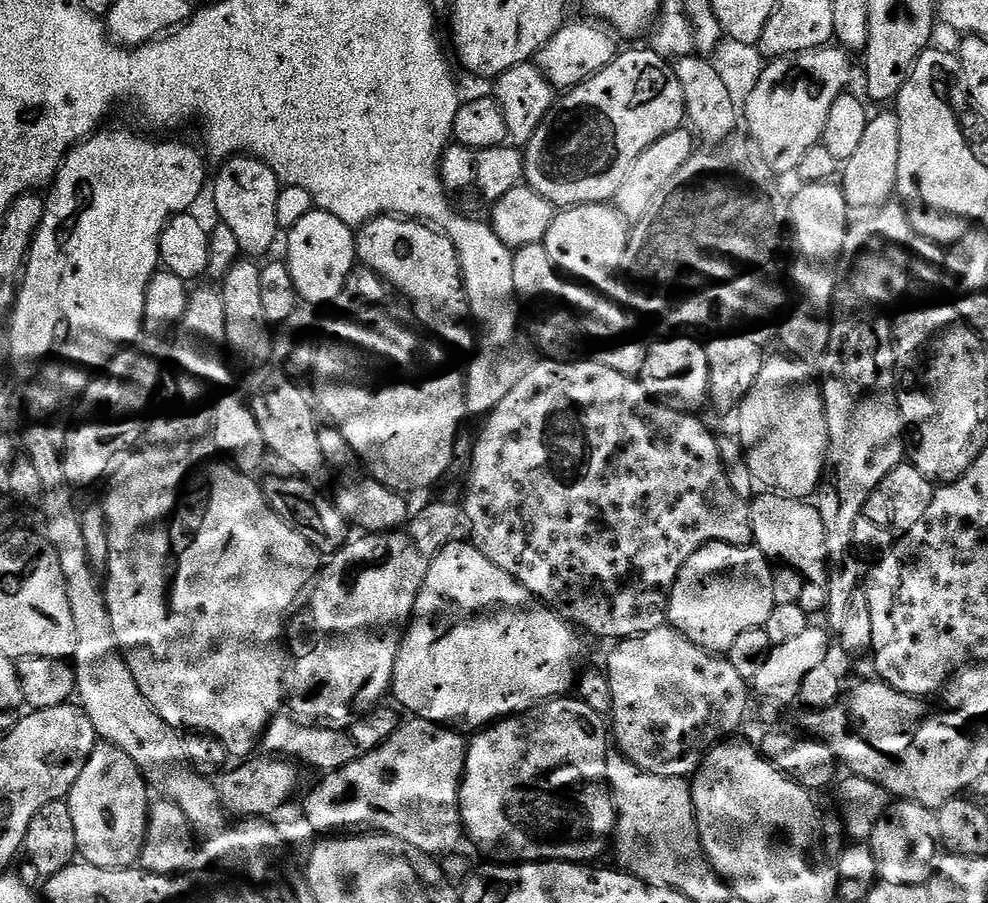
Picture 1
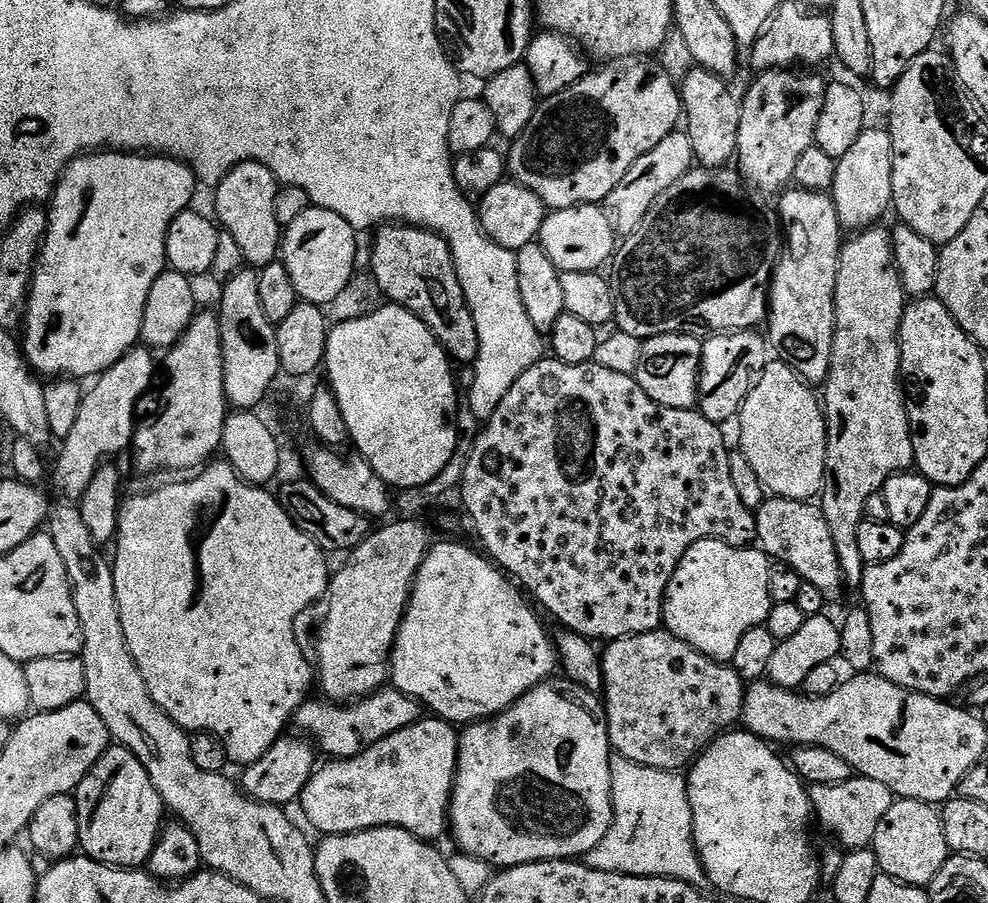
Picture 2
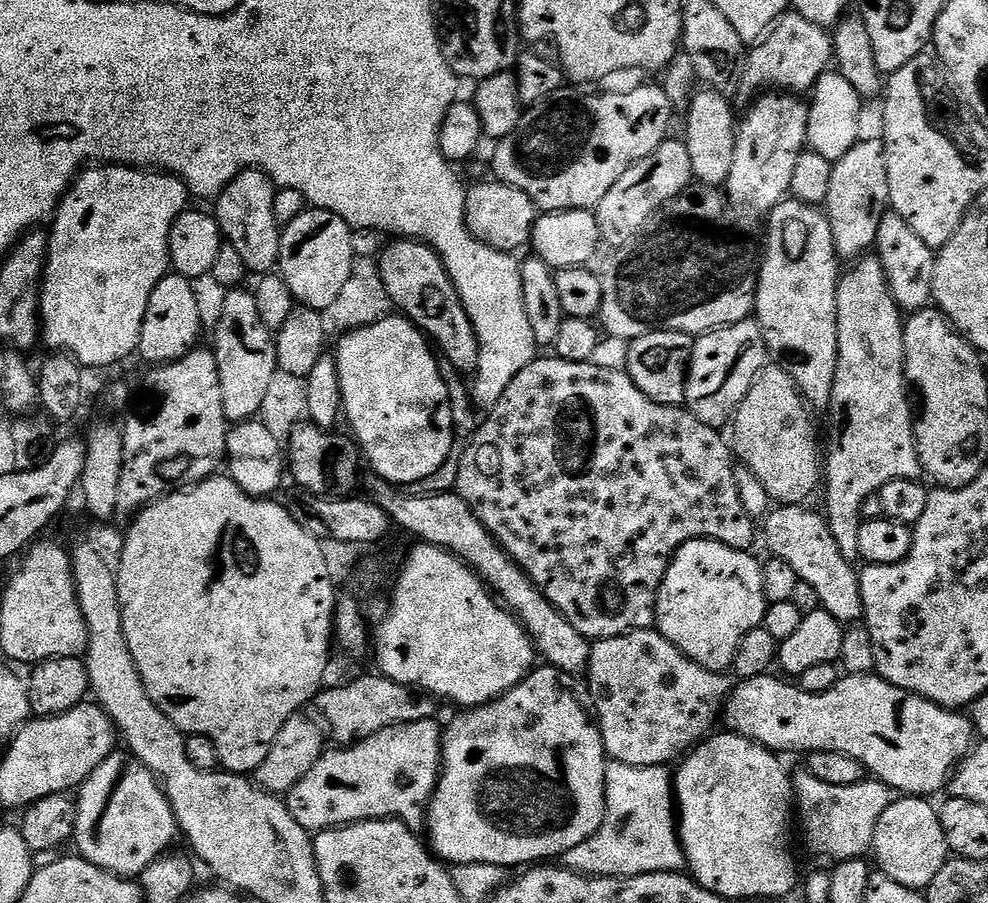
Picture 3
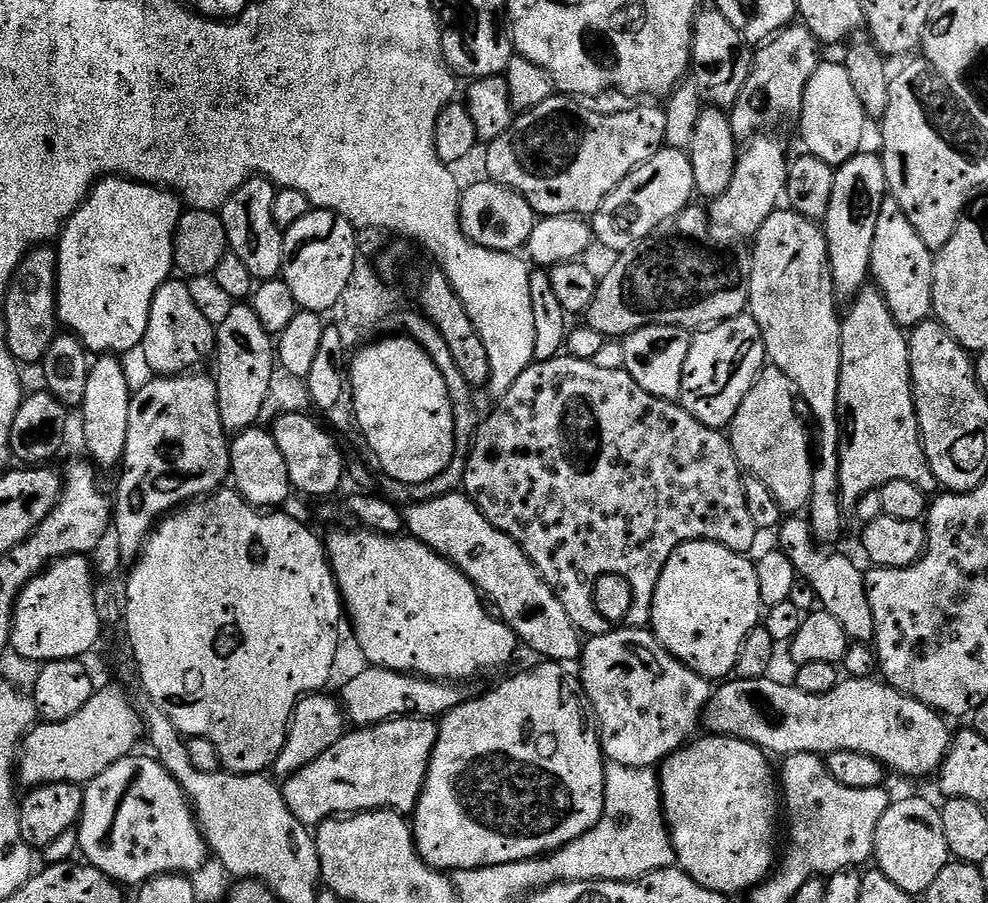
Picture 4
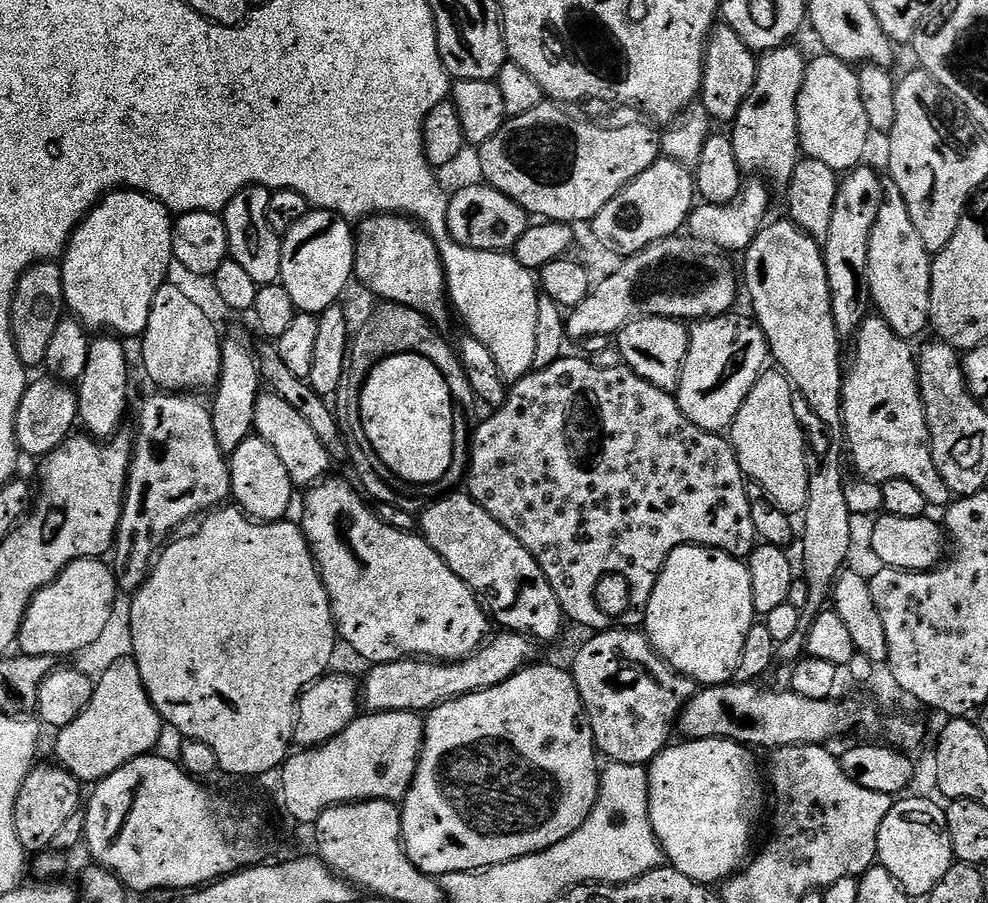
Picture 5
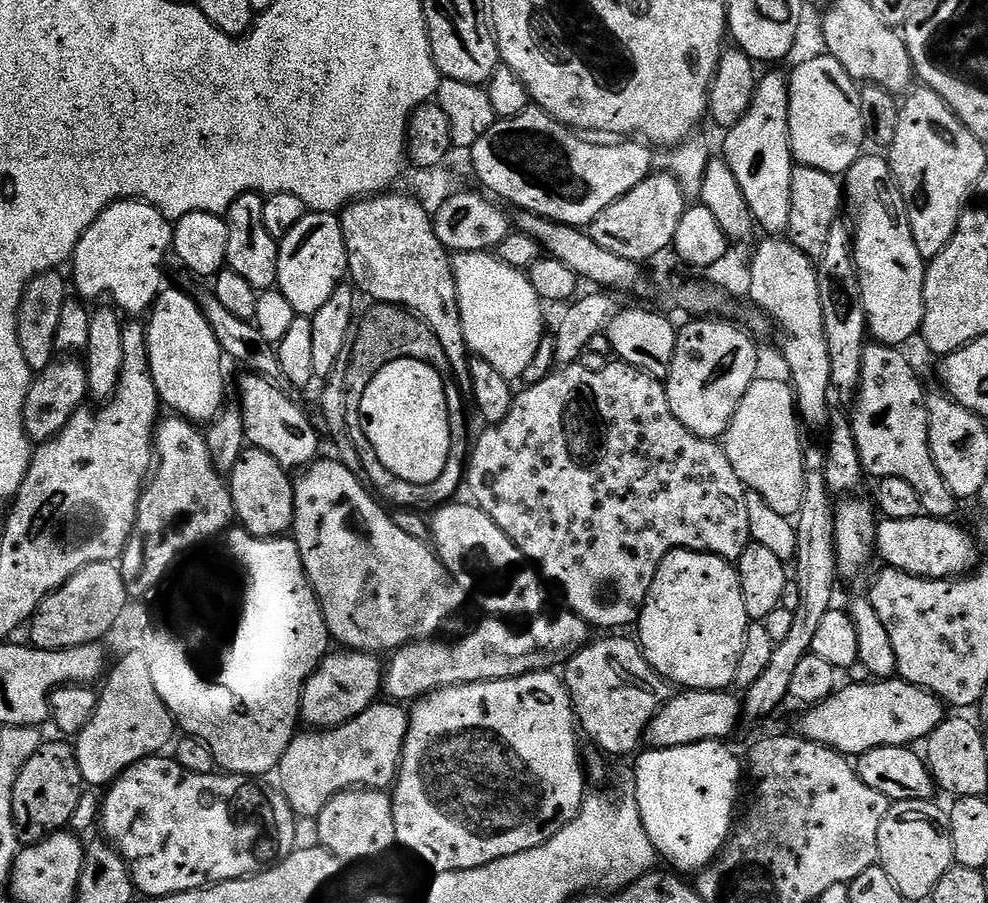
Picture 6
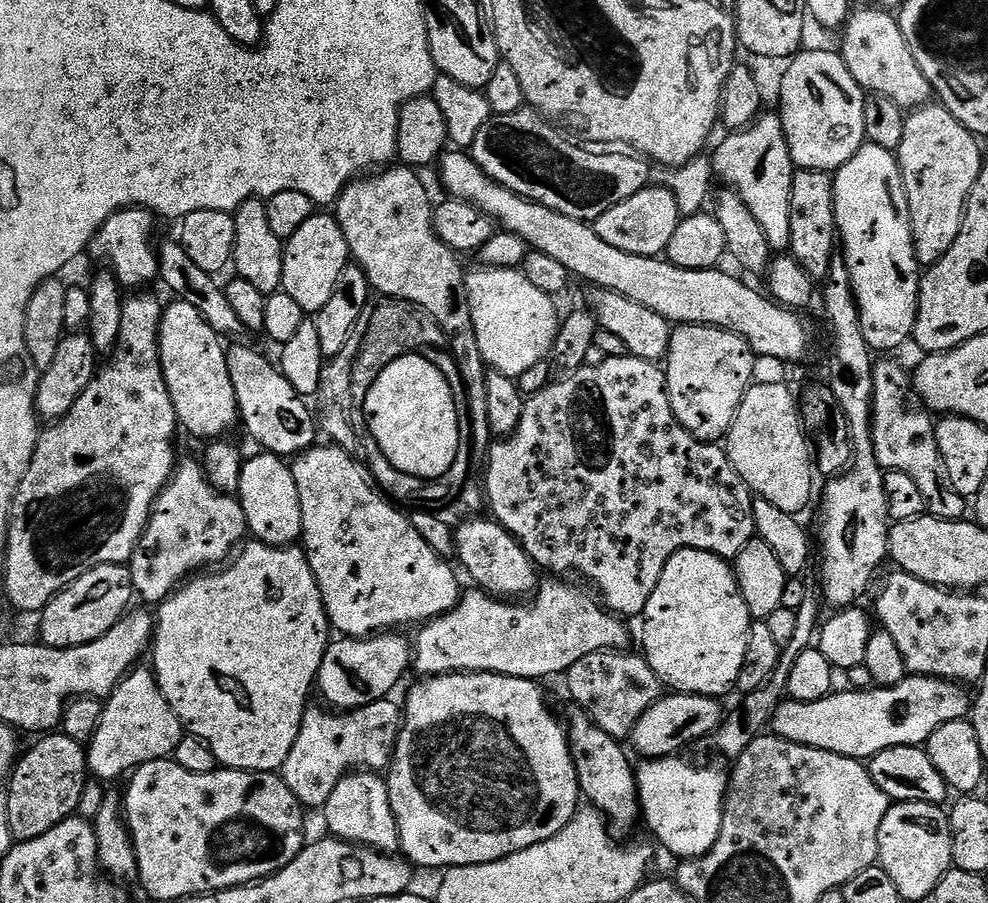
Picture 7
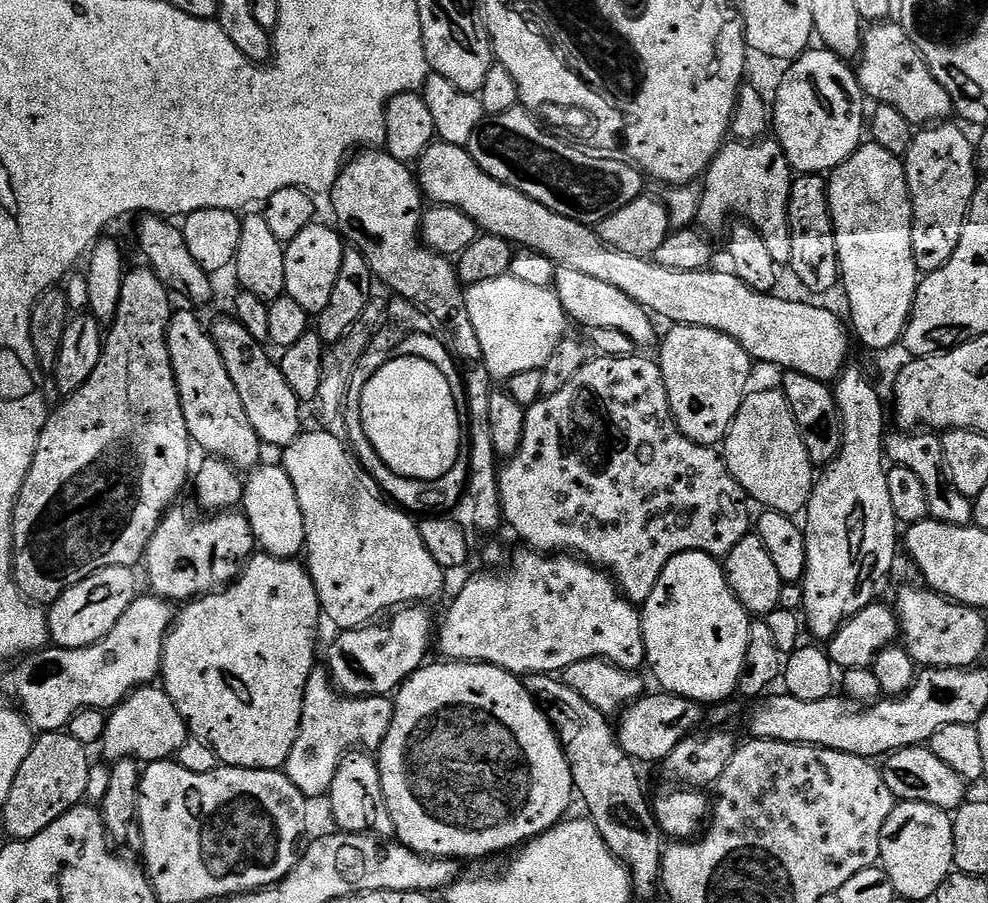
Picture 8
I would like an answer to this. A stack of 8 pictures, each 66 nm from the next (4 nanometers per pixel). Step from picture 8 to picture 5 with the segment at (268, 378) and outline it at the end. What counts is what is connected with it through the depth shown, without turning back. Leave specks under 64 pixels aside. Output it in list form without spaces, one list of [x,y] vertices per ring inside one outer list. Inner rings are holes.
[[[262,394],[256,403],[254,422],[256,423],[255,435],[261,436],[263,440],[270,442],[270,446],[274,446],[274,454],[282,458],[282,466],[286,466],[297,489],[307,490],[329,475],[328,468],[331,469],[334,463],[314,434],[313,427],[282,397],[275,394]]]

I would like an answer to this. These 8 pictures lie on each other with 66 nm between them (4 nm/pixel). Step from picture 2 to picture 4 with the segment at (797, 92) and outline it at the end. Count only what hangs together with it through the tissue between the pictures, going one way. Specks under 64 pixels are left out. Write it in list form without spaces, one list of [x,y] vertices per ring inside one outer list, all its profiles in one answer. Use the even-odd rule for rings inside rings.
[[[772,134],[753,136],[743,145],[730,190],[711,201],[710,219],[717,229],[729,228],[740,236],[755,237],[762,222],[766,222],[766,218],[770,218],[770,214],[781,207],[788,187],[790,155],[778,137],[768,135]]]

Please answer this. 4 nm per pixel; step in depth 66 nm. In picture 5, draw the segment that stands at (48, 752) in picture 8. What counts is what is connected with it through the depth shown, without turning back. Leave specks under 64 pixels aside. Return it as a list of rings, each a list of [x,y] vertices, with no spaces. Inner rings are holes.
[[[49,763],[49,768],[37,766],[22,782],[22,790],[18,790],[16,809],[14,810],[14,827],[18,829],[18,838],[25,852],[39,854],[49,851],[52,844],[64,832],[64,827],[77,816],[82,808],[80,788],[82,782],[74,774],[70,774],[59,764]],[[80,808],[80,809],[79,809]]]

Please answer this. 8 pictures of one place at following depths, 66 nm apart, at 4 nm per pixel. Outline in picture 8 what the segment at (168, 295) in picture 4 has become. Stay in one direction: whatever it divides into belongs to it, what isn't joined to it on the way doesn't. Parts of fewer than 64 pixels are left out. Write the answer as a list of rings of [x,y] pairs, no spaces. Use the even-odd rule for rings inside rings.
[[[173,311],[172,321],[168,324],[168,353],[172,369],[176,375],[178,394],[182,402],[182,414],[186,418],[188,434],[197,449],[205,448],[208,456],[217,456],[237,470],[251,470],[261,463],[262,445],[254,426],[250,426],[250,418],[246,418],[246,406],[242,406],[242,398],[238,398],[238,390],[234,390],[234,382],[230,382],[230,374],[226,374],[226,366],[220,357],[218,346],[212,340],[212,333],[192,312]]]

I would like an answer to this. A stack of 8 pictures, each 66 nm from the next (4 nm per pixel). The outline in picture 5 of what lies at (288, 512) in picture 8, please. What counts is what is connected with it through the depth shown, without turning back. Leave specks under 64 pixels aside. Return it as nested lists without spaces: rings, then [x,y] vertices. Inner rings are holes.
[[[251,435],[238,446],[238,450],[230,453],[232,469],[232,495],[241,512],[257,522],[275,522],[289,515],[288,507],[292,504],[294,485],[286,466],[282,466],[282,458],[274,454],[274,446],[258,435]]]

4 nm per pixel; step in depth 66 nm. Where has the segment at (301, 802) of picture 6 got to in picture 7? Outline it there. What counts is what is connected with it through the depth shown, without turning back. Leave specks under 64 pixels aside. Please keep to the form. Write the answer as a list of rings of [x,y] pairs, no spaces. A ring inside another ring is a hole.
[[[389,698],[370,702],[370,706],[362,706],[343,714],[323,707],[305,708],[298,738],[294,738],[294,746],[282,769],[286,786],[290,786],[300,805],[308,810],[323,809],[334,786],[338,786],[340,779],[349,772],[384,770],[391,765],[402,723],[401,705],[394,701],[395,699]]]

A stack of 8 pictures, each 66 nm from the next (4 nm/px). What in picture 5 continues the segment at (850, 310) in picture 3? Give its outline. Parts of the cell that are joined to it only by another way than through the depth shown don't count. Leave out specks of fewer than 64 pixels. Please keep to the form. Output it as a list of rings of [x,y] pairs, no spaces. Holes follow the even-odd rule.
[[[869,314],[868,317],[861,322],[860,327],[854,333],[854,341],[856,345],[852,348],[852,365],[847,365],[844,372],[844,388],[840,392],[840,402],[842,405],[842,436],[848,439],[848,452],[852,455],[852,464],[857,468],[859,475],[863,479],[878,485],[886,483],[888,480],[909,480],[913,486],[918,486],[918,490],[922,490],[922,498],[926,498],[926,502],[933,509],[939,510],[947,509],[948,505],[952,503],[954,494],[946,486],[946,482],[942,478],[942,474],[938,474],[938,466],[934,466],[934,454],[932,453],[932,446],[928,443],[928,423],[926,422],[926,414],[924,413],[924,403],[920,397],[920,374],[918,371],[918,356],[905,337],[899,336],[898,333],[885,322],[885,320],[878,314]]]

